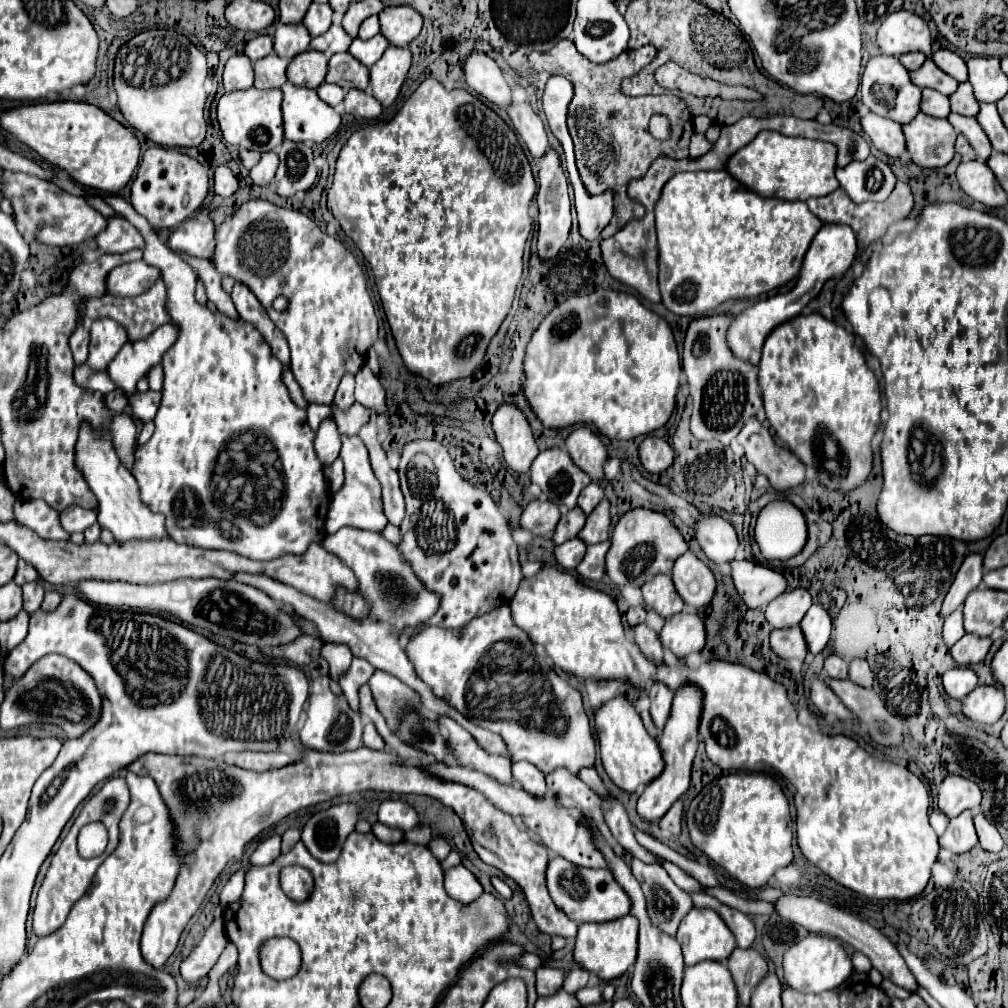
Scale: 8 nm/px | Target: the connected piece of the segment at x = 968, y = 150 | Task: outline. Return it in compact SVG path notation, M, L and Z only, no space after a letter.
M960 134L958 140L956 140L956 152L962 156L962 160L974 160L976 158L976 152L974 148L968 144L968 140Z

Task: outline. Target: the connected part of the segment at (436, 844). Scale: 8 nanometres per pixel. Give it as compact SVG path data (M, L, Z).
M434 838L430 844L428 844L428 848L430 848L430 852L442 862L448 854L450 854L450 844L444 840L444 838Z

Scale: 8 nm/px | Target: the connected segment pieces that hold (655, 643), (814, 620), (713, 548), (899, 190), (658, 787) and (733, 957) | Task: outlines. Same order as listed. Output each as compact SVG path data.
M638 624L632 628L634 632L634 642L638 644L638 648L642 650L642 654L652 660L652 662L662 662L664 660L664 650L660 644L660 638L654 630L650 630L646 624Z
M812 604L810 610L806 612L804 620L800 622L806 646L810 654L820 654L828 640L830 640L830 630L832 630L832 620L828 612L820 604Z
M702 516L696 522L696 540L714 564L730 564L736 558L738 536L734 526L720 516Z
M898 182L894 192L888 196L886 202L866 202L866 204L854 204L846 192L842 188L834 190L832 194L828 196L822 196L822 198L810 198L806 200L810 212L814 212L822 222L830 224L830 222L836 222L836 224L848 224L854 228L856 236L858 236L858 246L864 248L868 244L872 244L874 240L880 240L884 234L886 234L886 228L896 222L896 220L902 220L910 214L912 206L914 206L914 198L912 198L912 192L910 188L904 184L904 182Z
M684 686L674 694L672 714L666 722L666 728L664 728L664 734L662 734L662 740L660 740L660 748L662 748L662 754L664 754L666 768L654 780L654 784L650 784L642 792L642 796L638 798L638 814L646 822L660 820L666 814L666 810L670 810L670 806L682 794L686 794L686 790L690 788L690 768L692 768L692 760L694 760L694 754L696 754L696 748L698 748L700 712L702 712L702 692L698 692L698 688Z
M736 948L734 954L730 954L728 970L730 970L732 978L734 978L740 1002L750 1004L752 990L768 974L768 962L754 948L746 948L746 950Z

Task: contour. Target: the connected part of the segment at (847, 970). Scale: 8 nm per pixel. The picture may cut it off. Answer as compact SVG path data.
M808 934L804 940L796 942L784 954L782 968L784 968L784 978L786 978L790 988L794 988L798 992L810 992L810 994L834 990L842 982L846 982L852 976L852 972L854 972L852 958L844 950L844 946L836 938L818 936L818 934Z

